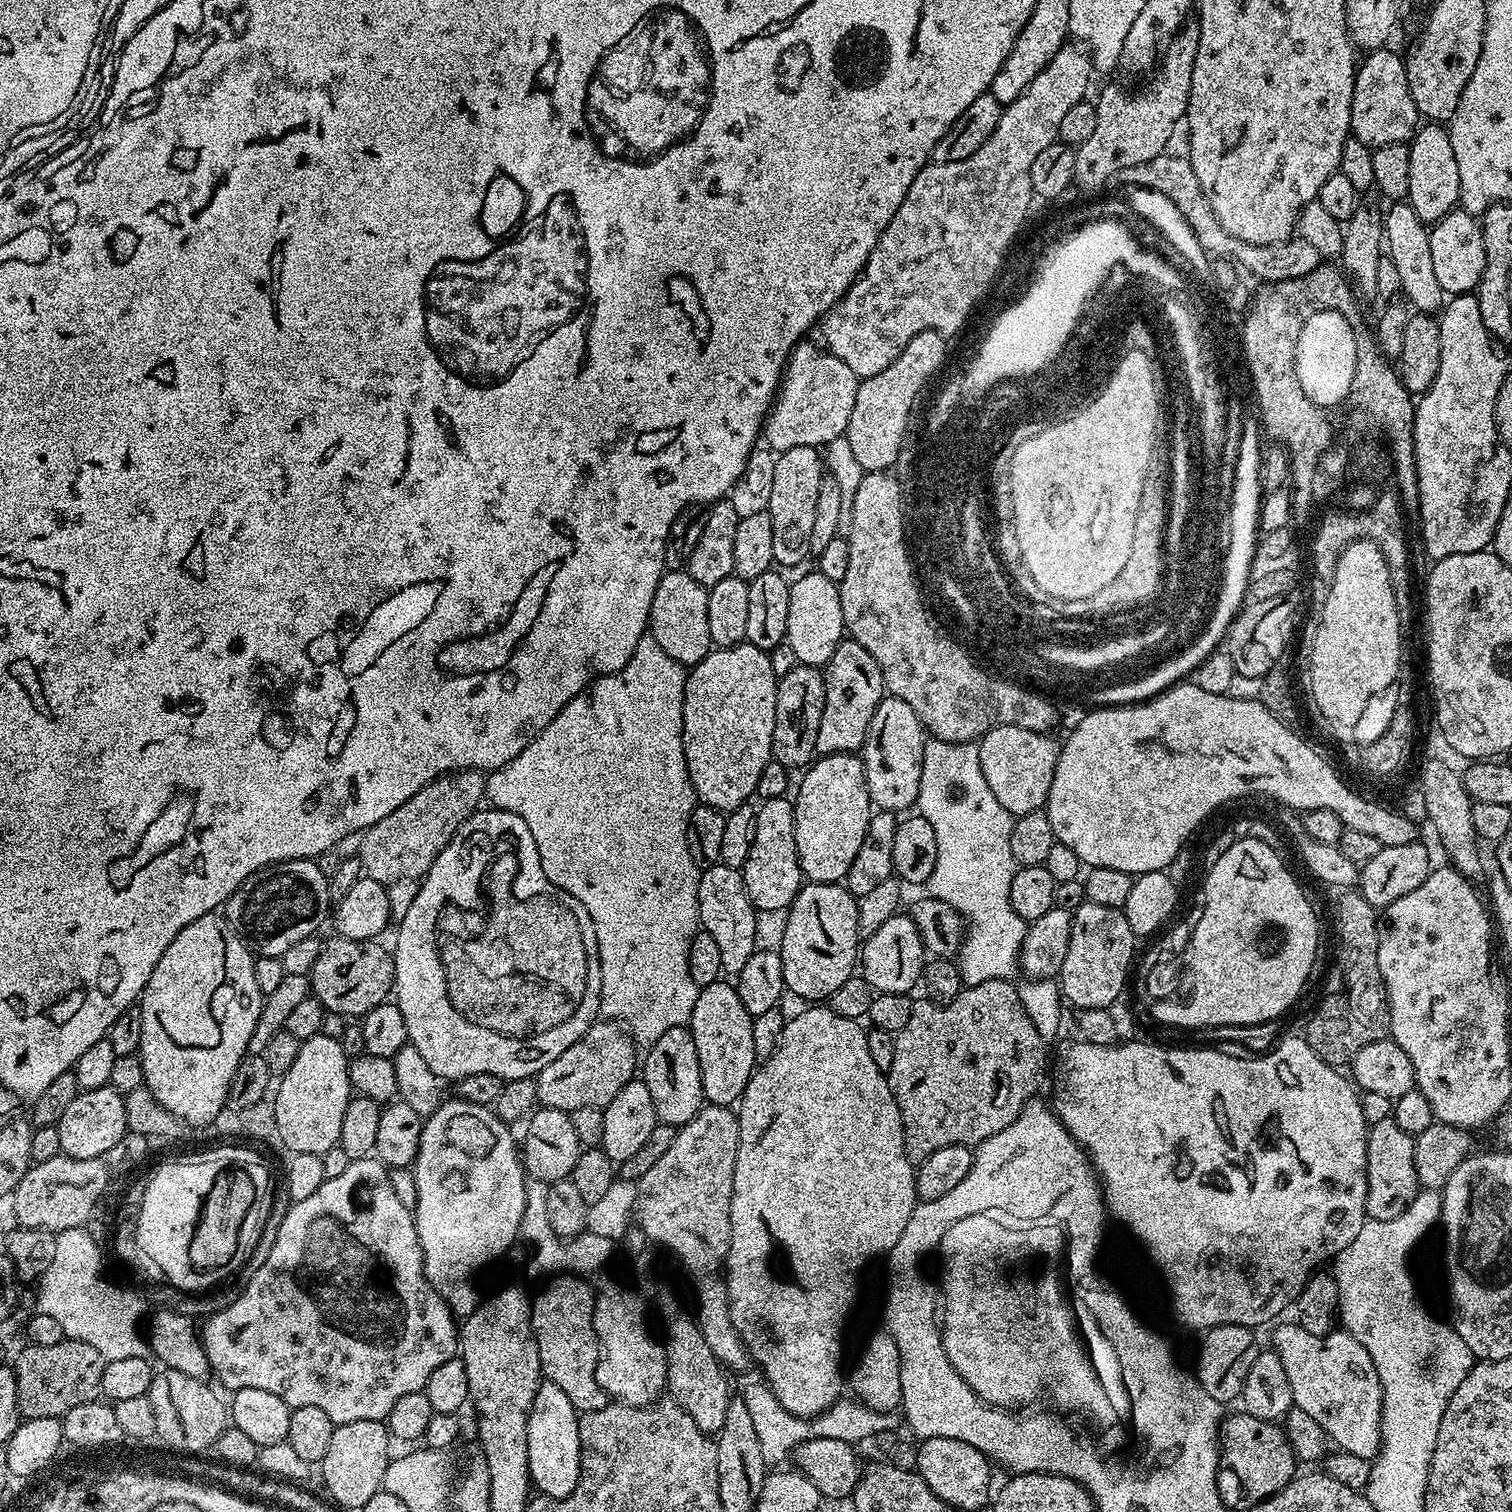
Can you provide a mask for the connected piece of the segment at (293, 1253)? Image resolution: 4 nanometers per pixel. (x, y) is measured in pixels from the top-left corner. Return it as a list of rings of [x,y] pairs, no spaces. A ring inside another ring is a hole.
[[[365,1158],[362,1160],[353,1160],[350,1166],[346,1166],[346,1171],[340,1175],[339,1178],[330,1178],[324,1180],[322,1186],[318,1186],[318,1190],[314,1190],[314,1194],[310,1194],[310,1198],[302,1198],[295,1201],[291,1205],[286,1216],[282,1219],[282,1224],[278,1226],[277,1237],[274,1239],[274,1244],[269,1250],[269,1257],[265,1260],[259,1261],[255,1265],[254,1271],[251,1273],[256,1278],[254,1280],[249,1275],[244,1284],[244,1293],[237,1298],[233,1304],[228,1304],[225,1308],[221,1307],[212,1316],[207,1317],[202,1324],[202,1339],[204,1342],[204,1349],[208,1355],[208,1361],[212,1367],[211,1375],[217,1376],[222,1383],[228,1387],[228,1390],[235,1390],[237,1388],[249,1388],[250,1390],[267,1390],[272,1388],[270,1394],[278,1394],[278,1398],[282,1398],[282,1402],[288,1403],[292,1400],[289,1408],[297,1408],[298,1406],[316,1406],[320,1404],[320,1409],[331,1418],[337,1425],[345,1424],[346,1422],[362,1422],[363,1420],[378,1420],[383,1421],[389,1414],[390,1410],[394,1410],[394,1402],[398,1402],[398,1398],[404,1397],[406,1394],[414,1394],[415,1392],[424,1391],[426,1382],[430,1378],[430,1374],[434,1374],[434,1370],[442,1362],[446,1362],[453,1355],[454,1352],[454,1336],[448,1332],[436,1332],[440,1328],[440,1324],[436,1320],[431,1320],[428,1317],[428,1307],[432,1304],[433,1293],[430,1291],[429,1285],[426,1283],[426,1277],[422,1271],[424,1262],[424,1255],[420,1249],[420,1239],[416,1233],[416,1217],[413,1209],[402,1206],[402,1201],[394,1194],[394,1186],[390,1186],[390,1178],[388,1177],[388,1168],[381,1164],[375,1158]]]

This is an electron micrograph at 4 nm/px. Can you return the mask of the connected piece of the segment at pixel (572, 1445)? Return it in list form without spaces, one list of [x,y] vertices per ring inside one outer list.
[[[545,1379],[534,1394],[532,1409],[528,1411],[526,1422],[528,1476],[537,1493],[561,1500],[574,1490],[580,1477],[579,1425],[580,1416],[570,1398],[566,1398],[566,1394],[563,1390],[558,1390],[554,1382]]]

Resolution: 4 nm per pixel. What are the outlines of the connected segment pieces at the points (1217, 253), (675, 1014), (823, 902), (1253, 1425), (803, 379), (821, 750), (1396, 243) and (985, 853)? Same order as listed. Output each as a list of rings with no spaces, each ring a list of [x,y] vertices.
[[[1165,154],[1150,158],[1150,162],[1138,162],[1138,166],[1126,166],[1124,169],[1118,170],[1118,174],[1110,174],[1107,187],[1109,189],[1149,188],[1150,191],[1165,196],[1180,211],[1181,218],[1188,223],[1188,228],[1192,231],[1193,238],[1200,243],[1202,251],[1213,252],[1212,256],[1216,258],[1224,257],[1231,261],[1234,258],[1234,250],[1240,240],[1234,238],[1234,234],[1222,230],[1218,218],[1214,218],[1202,186],[1198,182],[1198,178],[1194,178],[1194,166],[1188,160],[1187,155]]]
[[[645,634],[640,637],[638,646],[634,650],[634,654],[630,658],[630,662],[626,662],[626,666],[622,666],[620,672],[615,672],[609,676],[597,676],[584,691],[580,692],[576,697],[565,706],[564,709],[550,722],[550,726],[546,726],[546,730],[542,730],[542,734],[535,736],[533,740],[526,746],[526,750],[522,750],[522,754],[518,754],[518,758],[514,758],[506,766],[497,768],[496,771],[487,773],[486,783],[484,785],[484,794],[487,803],[494,808],[501,808],[503,812],[510,814],[518,814],[518,818],[522,818],[522,822],[526,822],[526,826],[530,829],[530,835],[534,837],[534,846],[538,846],[538,858],[542,862],[542,870],[546,874],[546,878],[550,878],[550,882],[554,882],[554,886],[558,886],[562,890],[566,890],[566,894],[570,894],[574,898],[578,898],[578,902],[582,902],[582,906],[586,906],[586,914],[590,914],[590,922],[594,922],[594,930],[596,931],[596,941],[598,942],[598,958],[600,959],[600,973],[602,974],[602,986],[600,987],[600,1010],[599,1015],[609,1020],[615,1020],[618,1024],[623,1024],[628,1029],[633,1040],[637,1045],[647,1046],[658,1042],[658,1038],[662,1038],[662,1034],[666,1034],[666,1030],[674,1030],[675,1028],[683,1028],[691,1021],[694,1014],[694,1002],[698,998],[700,989],[697,988],[694,978],[690,978],[690,970],[688,969],[688,951],[690,950],[690,942],[692,937],[698,931],[700,923],[700,915],[698,914],[698,882],[700,881],[701,868],[694,862],[694,858],[690,858],[690,850],[686,842],[686,830],[690,822],[690,814],[696,809],[697,799],[694,786],[690,782],[690,774],[686,766],[686,754],[684,753],[684,681],[686,679],[685,665],[674,662],[674,658],[670,658],[670,654],[666,654],[666,650],[662,650],[662,646],[658,646],[658,642],[651,634]]]
[[[805,883],[800,893],[794,898],[792,907],[787,909],[784,920],[784,933],[780,936],[778,951],[782,958],[782,974],[784,986],[789,993],[792,992],[804,1002],[824,1002],[846,978],[854,974],[858,964],[858,949],[862,944],[862,937],[858,930],[858,906],[857,897],[850,895],[843,883],[813,884]]]
[[[1237,1411],[1237,1416],[1230,1415],[1224,1424],[1222,1434],[1222,1460],[1232,1467],[1232,1472],[1244,1483],[1244,1488],[1252,1498],[1275,1496],[1286,1487],[1292,1477],[1297,1475],[1298,1461],[1288,1441],[1283,1427],[1279,1423],[1259,1420],[1247,1412]]]
[[[801,342],[797,344],[796,349],[793,350],[791,358],[788,360],[788,367],[785,368],[783,377],[780,381],[780,391],[776,397],[776,403],[772,405],[771,412],[768,413],[768,418],[762,433],[763,439],[768,439],[768,444],[773,448],[773,453],[779,454],[790,450],[794,446],[810,446],[811,448],[820,448],[825,446],[832,439],[845,435],[848,430],[848,423],[850,422],[850,410],[854,410],[854,398],[858,394],[858,386],[861,382],[861,377],[854,374],[854,370],[850,370],[850,366],[846,366],[846,362],[842,362],[842,358],[833,356],[831,352],[825,350],[823,347],[815,348],[814,345],[808,344],[809,342]]]
[[[845,638],[834,650],[827,664],[823,665],[826,686],[826,706],[815,743],[817,755],[832,755],[838,752],[859,751],[868,736],[869,724],[886,695],[882,670],[874,662],[870,650],[854,639]]]
[[[1396,202],[1389,208],[1392,209],[1388,213],[1385,211],[1382,216],[1386,256],[1387,259],[1394,262],[1395,268],[1398,269],[1398,275],[1402,282],[1400,292],[1402,296],[1405,296],[1403,299],[1417,313],[1439,313],[1445,303],[1446,293],[1442,290],[1442,286],[1438,286],[1438,278],[1434,275],[1434,261],[1430,254],[1430,238],[1428,237],[1429,225],[1422,223],[1416,217],[1414,210],[1407,202]]]
[[[986,778],[983,780],[922,780],[920,783],[920,793],[918,794],[918,798],[915,802],[915,807],[918,809],[919,815],[922,815],[926,818],[926,822],[930,822],[930,826],[934,826],[934,838],[938,838],[938,862],[934,862],[934,874],[930,874],[930,878],[928,879],[928,883],[926,885],[927,895],[933,896],[934,898],[938,898],[942,902],[946,902],[950,906],[954,906],[954,910],[960,913],[961,916],[964,917],[966,924],[966,931],[964,933],[964,943],[960,946],[960,951],[958,953],[958,963],[960,965],[960,978],[961,981],[965,985],[970,984],[981,984],[982,982],[986,982],[987,980],[1006,980],[1009,979],[1013,974],[1012,971],[1017,971],[1018,965],[1020,963],[1020,947],[1024,945],[1024,939],[1026,938],[1026,934],[1028,933],[1028,925],[1029,921],[1024,920],[1019,916],[1018,913],[1014,910],[1014,906],[1010,902],[1010,884],[1012,879],[1014,878],[1014,874],[1016,873],[1018,865],[1014,862],[1014,858],[1010,854],[1010,830],[1012,829],[1013,815],[1012,813],[1006,810],[1006,806],[1002,806],[1002,802],[998,802],[998,798],[994,798],[994,794],[990,791],[990,786],[986,782]]]

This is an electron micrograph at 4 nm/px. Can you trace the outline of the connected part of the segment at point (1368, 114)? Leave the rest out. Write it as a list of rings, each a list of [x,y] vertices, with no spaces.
[[[1385,46],[1367,53],[1359,61],[1350,110],[1350,136],[1371,150],[1382,146],[1408,144],[1415,137],[1422,117],[1414,106],[1408,85],[1408,65],[1405,57]]]

